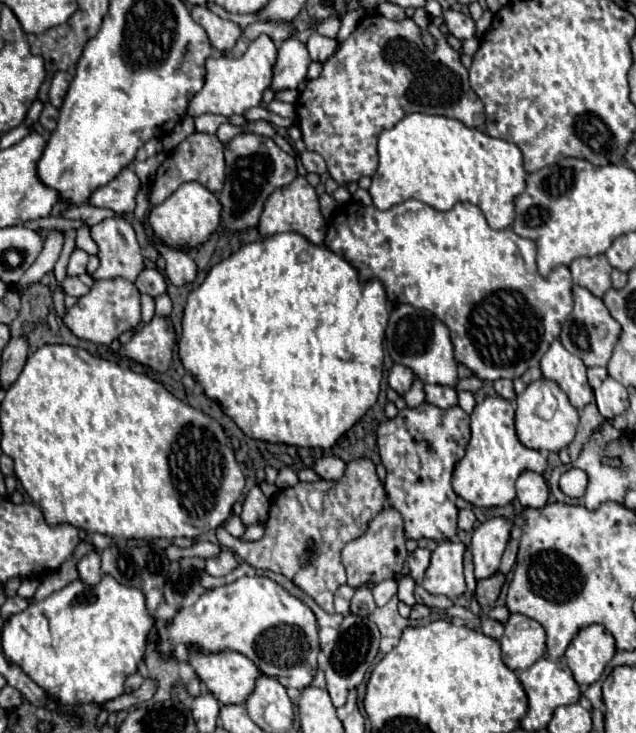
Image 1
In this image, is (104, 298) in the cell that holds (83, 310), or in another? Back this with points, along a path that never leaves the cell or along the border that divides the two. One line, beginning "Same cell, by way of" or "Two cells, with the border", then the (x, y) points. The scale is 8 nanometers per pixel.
Same cell, by way of (94, 309)

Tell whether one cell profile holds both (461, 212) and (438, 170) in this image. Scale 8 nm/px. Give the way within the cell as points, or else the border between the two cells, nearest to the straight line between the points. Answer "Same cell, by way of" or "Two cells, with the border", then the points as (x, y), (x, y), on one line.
Two cells, with the border (425, 203), (438, 211), (449, 211), (456, 203), (470, 202), (482, 210), (487, 222)

